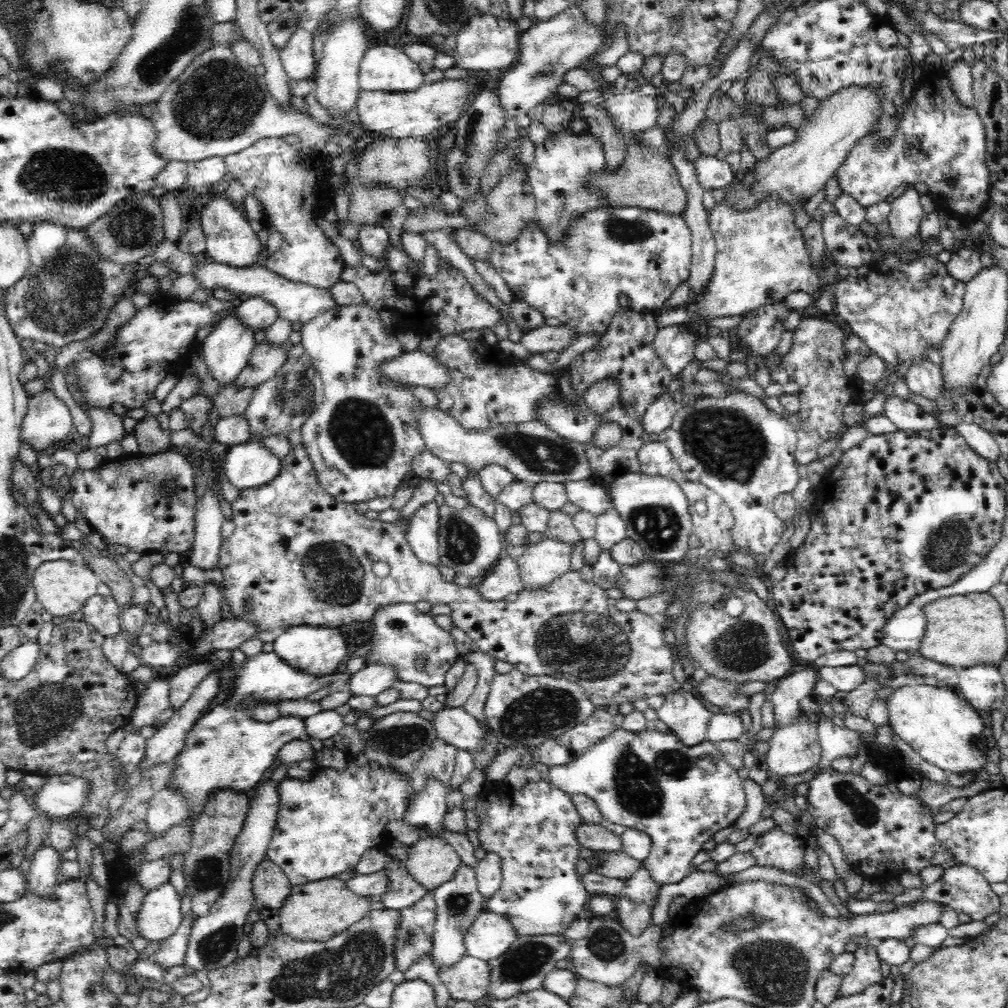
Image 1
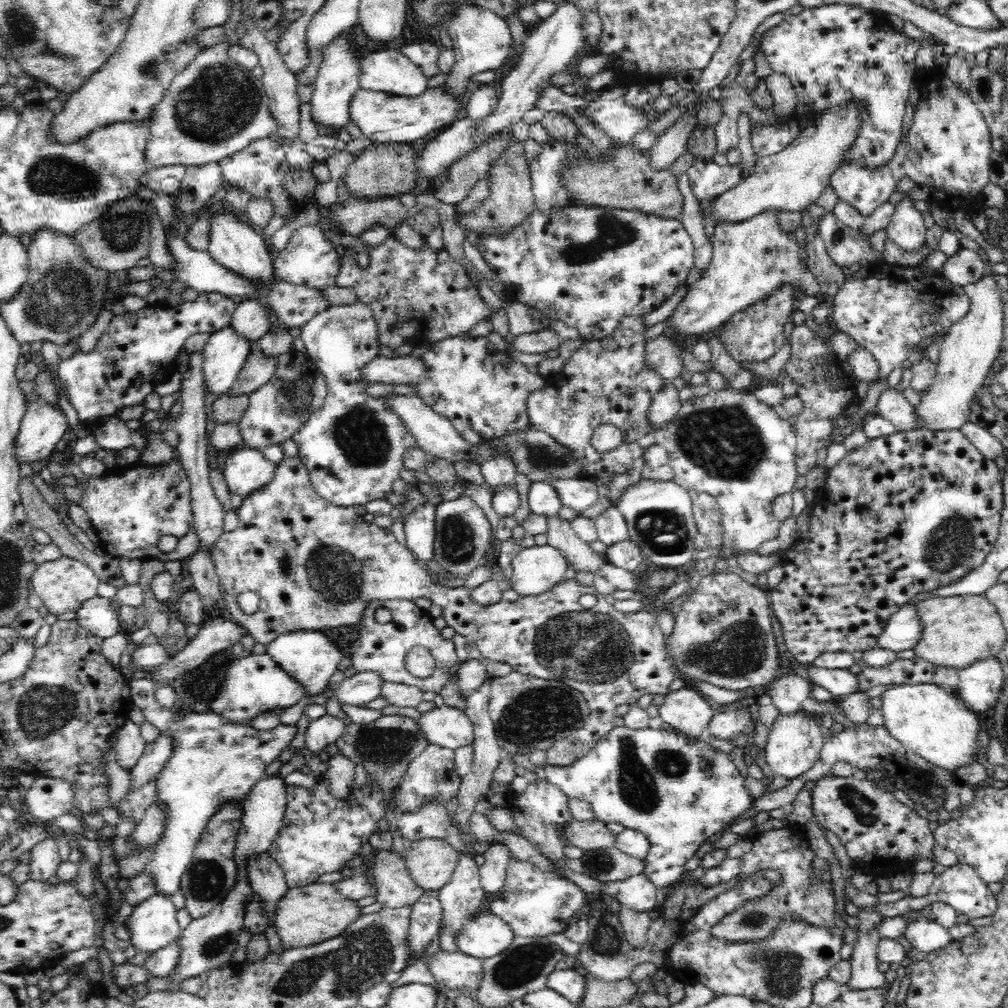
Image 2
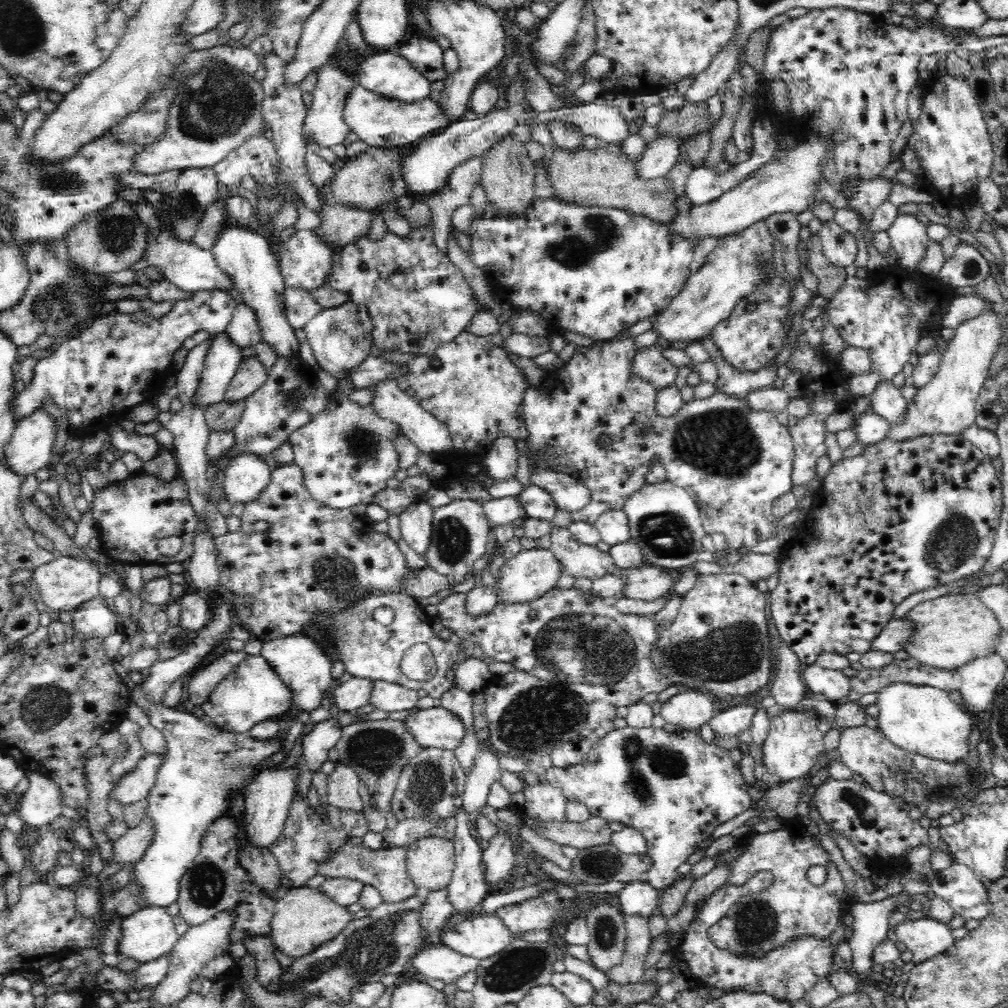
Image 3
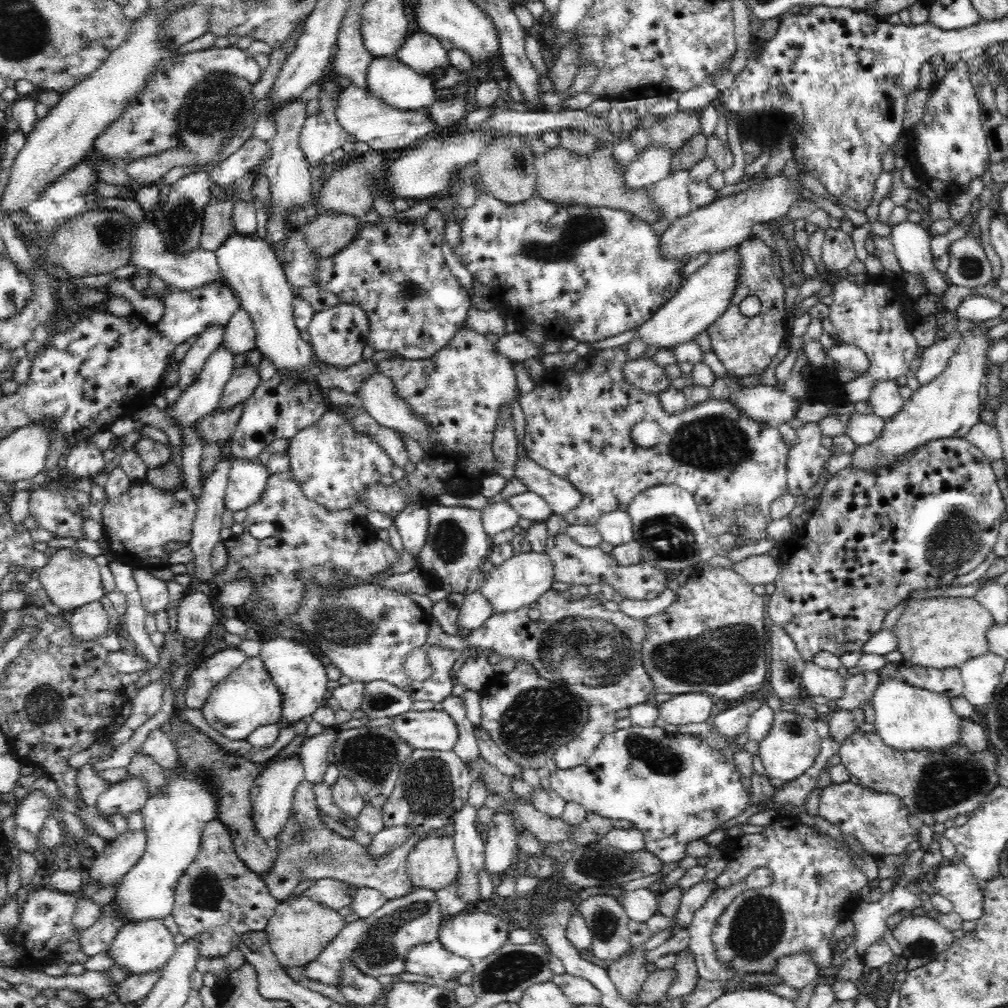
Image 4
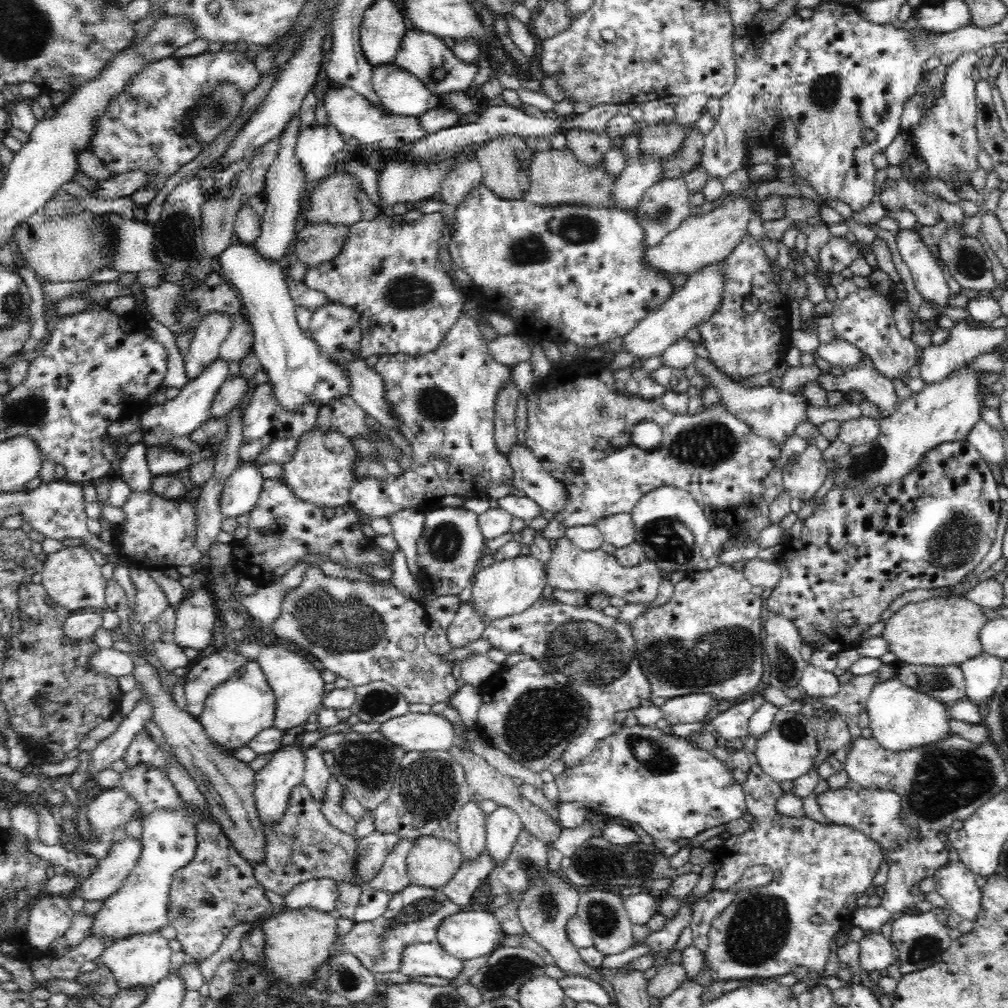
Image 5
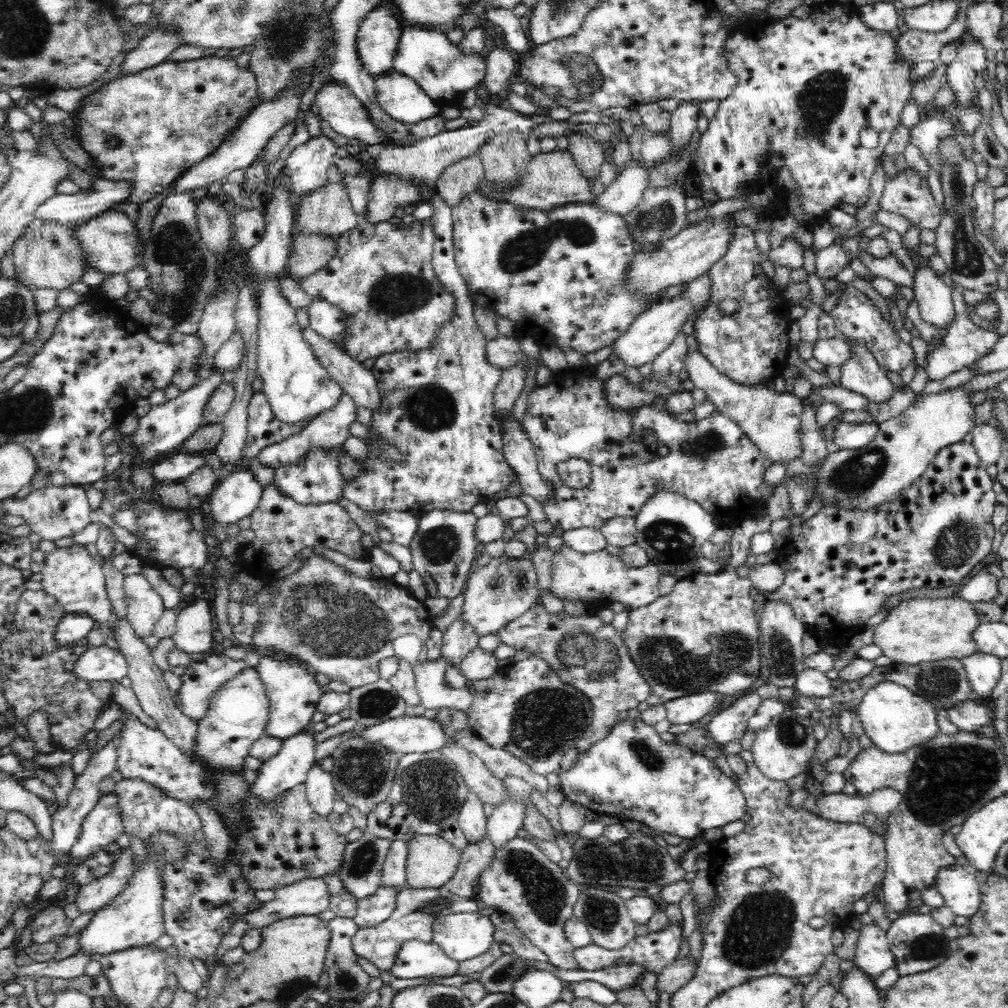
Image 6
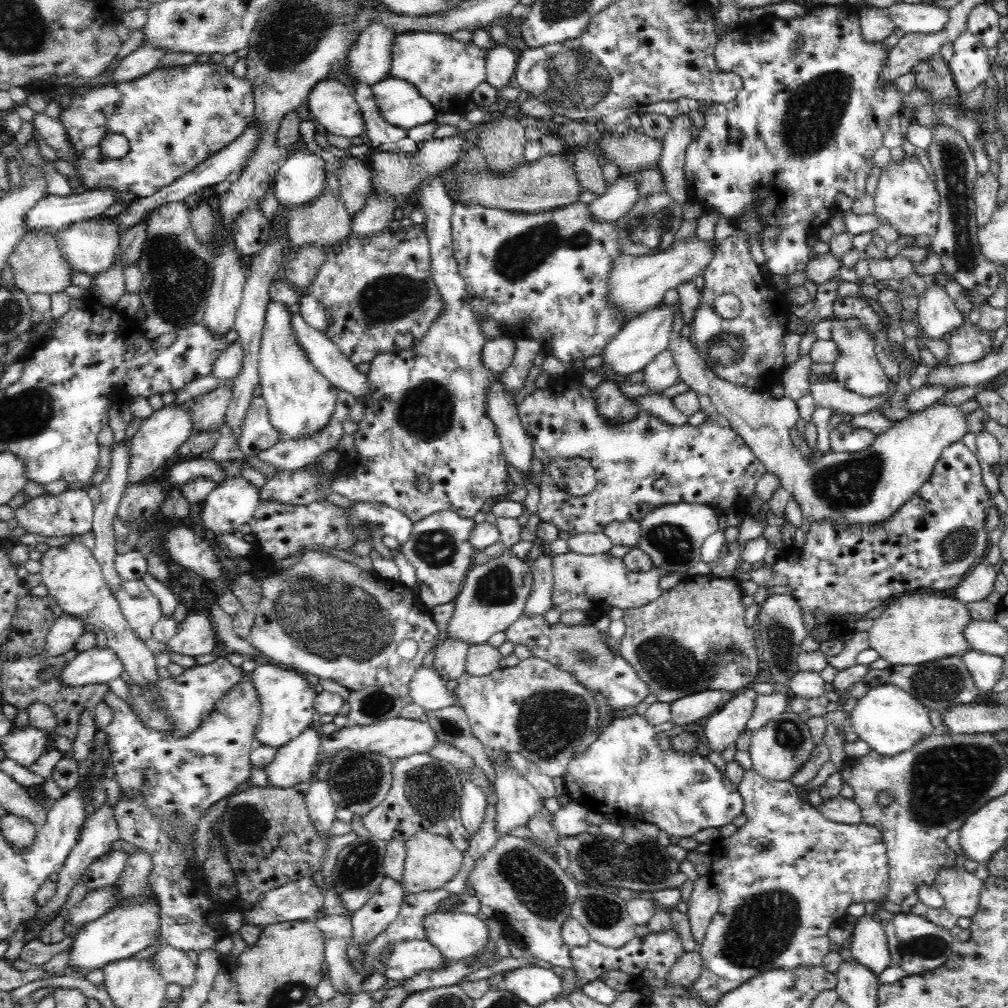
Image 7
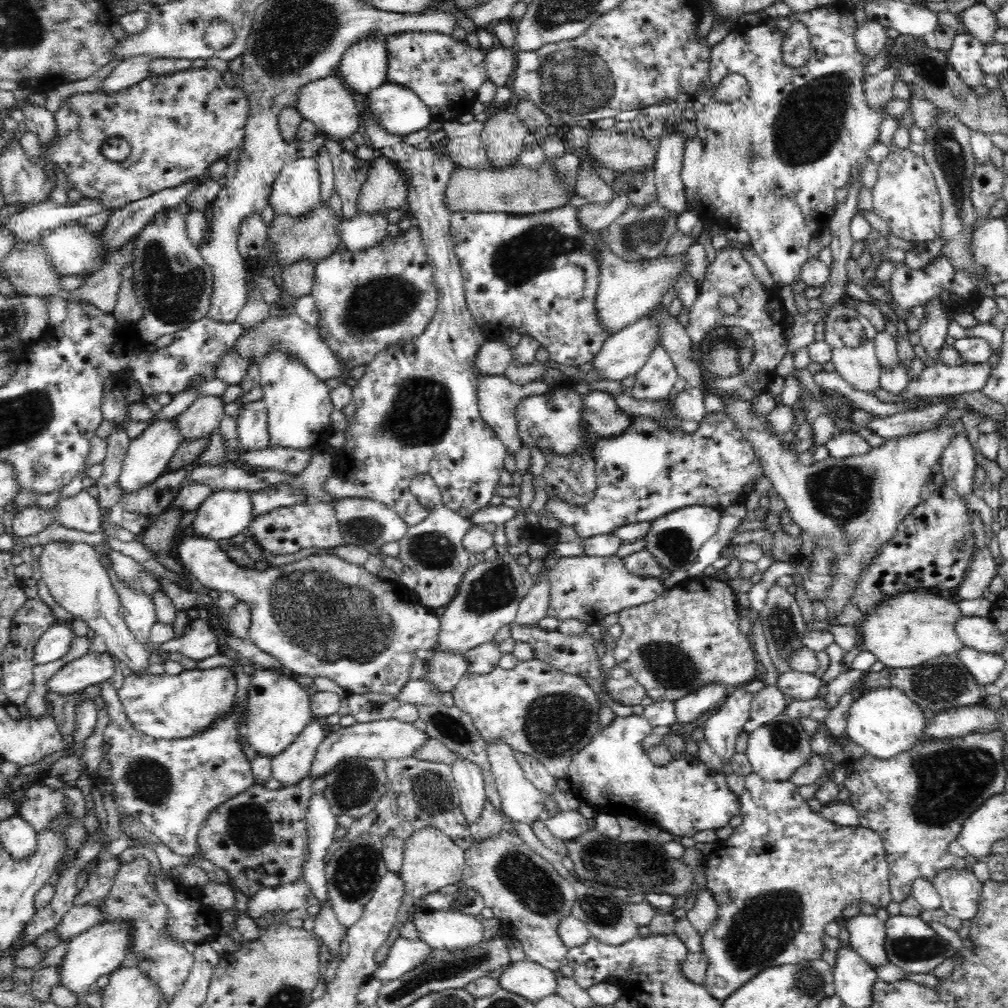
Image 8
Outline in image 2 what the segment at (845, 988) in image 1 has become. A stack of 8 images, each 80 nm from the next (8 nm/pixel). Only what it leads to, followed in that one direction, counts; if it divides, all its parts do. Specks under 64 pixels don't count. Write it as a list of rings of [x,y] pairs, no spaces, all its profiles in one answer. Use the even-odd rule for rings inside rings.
[[[872,911],[857,913],[857,941],[853,944],[853,953],[849,958],[852,965],[851,979],[845,990],[868,990],[883,987],[885,973],[878,970],[877,948],[880,942],[878,925],[884,918],[881,913]]]

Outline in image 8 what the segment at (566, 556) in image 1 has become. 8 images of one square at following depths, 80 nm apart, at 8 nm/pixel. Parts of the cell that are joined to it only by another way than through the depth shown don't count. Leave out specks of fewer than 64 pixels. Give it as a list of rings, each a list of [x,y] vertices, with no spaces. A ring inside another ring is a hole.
[[[506,553],[495,560],[472,562],[464,574],[456,596],[447,604],[440,618],[437,651],[466,654],[472,648],[493,640],[497,630],[516,620],[518,604],[534,584],[526,566]]]

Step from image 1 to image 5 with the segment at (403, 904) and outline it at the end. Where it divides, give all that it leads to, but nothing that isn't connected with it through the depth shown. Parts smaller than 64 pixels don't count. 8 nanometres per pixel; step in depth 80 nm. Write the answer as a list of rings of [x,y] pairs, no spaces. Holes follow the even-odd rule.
[[[303,783],[294,788],[284,817],[268,827],[263,825],[263,830],[264,862],[252,864],[252,872],[266,891],[284,897],[302,882],[317,878],[355,884],[357,839],[330,825]],[[401,839],[390,851],[376,876],[371,878],[368,889],[383,891],[393,897],[407,888],[410,885],[407,858],[412,845],[412,841]]]

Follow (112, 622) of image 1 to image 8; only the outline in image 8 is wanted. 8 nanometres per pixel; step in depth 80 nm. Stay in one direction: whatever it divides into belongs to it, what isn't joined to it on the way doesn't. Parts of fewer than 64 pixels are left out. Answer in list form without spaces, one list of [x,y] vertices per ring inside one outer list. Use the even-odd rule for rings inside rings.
[[[72,621],[68,623],[55,623],[40,637],[34,646],[32,660],[36,665],[48,664],[60,660],[62,656],[68,654],[74,638],[74,628]]]

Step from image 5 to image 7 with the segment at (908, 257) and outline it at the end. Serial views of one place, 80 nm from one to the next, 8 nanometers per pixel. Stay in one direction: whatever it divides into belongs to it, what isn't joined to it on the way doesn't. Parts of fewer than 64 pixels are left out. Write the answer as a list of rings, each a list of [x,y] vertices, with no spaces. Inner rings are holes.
[[[930,284],[918,298],[917,316],[923,335],[931,340],[942,340],[945,334],[964,324],[964,317],[954,300],[938,284]]]

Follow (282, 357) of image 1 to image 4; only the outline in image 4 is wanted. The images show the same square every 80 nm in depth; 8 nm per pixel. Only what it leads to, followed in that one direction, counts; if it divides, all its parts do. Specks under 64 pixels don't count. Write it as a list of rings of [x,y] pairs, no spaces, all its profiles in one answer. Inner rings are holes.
[[[239,363],[222,390],[217,410],[232,410],[236,404],[250,398],[260,382],[262,379],[256,367]]]

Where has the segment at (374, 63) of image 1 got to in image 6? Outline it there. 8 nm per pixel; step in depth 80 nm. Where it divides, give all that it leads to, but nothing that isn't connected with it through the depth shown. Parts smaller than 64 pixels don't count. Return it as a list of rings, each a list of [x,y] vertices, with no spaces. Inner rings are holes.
[[[394,70],[375,78],[377,101],[394,120],[416,124],[439,114],[441,107],[412,79]]]

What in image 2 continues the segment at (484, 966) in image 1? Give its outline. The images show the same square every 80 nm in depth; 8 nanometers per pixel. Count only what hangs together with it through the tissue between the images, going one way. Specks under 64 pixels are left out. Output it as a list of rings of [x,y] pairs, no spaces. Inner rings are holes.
[[[442,952],[432,954],[428,960],[428,971],[436,981],[448,990],[466,988],[467,993],[474,993],[480,986],[484,967],[481,958],[474,958],[458,952]]]

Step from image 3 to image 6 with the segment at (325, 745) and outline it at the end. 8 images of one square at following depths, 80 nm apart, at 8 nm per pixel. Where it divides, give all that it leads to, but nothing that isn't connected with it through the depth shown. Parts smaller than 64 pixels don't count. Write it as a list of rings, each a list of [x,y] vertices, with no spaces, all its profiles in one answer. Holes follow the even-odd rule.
[[[314,761],[314,766],[308,772],[304,783],[311,808],[323,818],[328,818],[333,812],[335,797],[333,780],[332,773],[322,770],[320,764]]]

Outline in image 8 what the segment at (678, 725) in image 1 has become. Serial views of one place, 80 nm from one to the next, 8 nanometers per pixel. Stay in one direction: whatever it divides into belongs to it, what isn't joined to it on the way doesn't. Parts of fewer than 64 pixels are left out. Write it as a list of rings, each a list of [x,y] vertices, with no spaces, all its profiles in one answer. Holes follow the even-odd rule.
[[[719,682],[704,684],[694,692],[674,701],[676,722],[680,724],[694,722],[696,718],[706,714],[710,708],[716,710],[726,697],[726,685]]]

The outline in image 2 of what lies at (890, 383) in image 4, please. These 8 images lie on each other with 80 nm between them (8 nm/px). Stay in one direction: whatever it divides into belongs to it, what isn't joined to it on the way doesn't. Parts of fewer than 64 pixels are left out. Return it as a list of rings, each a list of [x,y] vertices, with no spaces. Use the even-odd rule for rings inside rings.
[[[888,388],[878,399],[877,412],[886,418],[896,431],[915,430],[917,428],[917,408],[897,389]]]

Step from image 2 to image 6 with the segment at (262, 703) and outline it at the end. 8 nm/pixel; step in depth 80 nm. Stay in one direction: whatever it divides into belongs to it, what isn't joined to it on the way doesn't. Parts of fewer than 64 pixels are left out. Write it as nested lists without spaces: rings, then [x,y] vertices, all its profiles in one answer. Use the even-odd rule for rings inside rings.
[[[246,667],[224,683],[210,699],[204,718],[198,723],[196,759],[184,755],[160,730],[150,728],[130,713],[120,729],[120,744],[116,769],[123,778],[144,780],[175,800],[193,808],[198,800],[211,801],[216,785],[210,779],[212,770],[234,770],[244,773],[244,759],[250,747],[264,734],[270,716],[270,697],[256,667]]]

